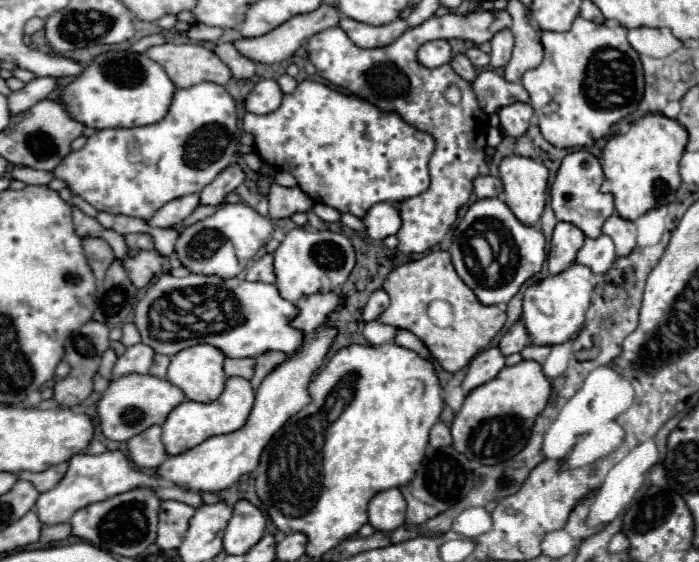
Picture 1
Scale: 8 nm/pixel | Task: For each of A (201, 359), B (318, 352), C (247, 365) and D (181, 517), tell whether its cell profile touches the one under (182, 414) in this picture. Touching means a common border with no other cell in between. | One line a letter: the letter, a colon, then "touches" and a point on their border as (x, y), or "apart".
A: touches (209, 401)
B: touches (221, 433)
C: touches (239, 376)
D: apart

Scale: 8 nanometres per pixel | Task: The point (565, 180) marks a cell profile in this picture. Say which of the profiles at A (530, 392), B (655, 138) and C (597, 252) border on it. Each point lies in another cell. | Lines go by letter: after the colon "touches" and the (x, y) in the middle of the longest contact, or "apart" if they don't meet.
A: apart
B: touches (602, 184)
C: touches (593, 237)

